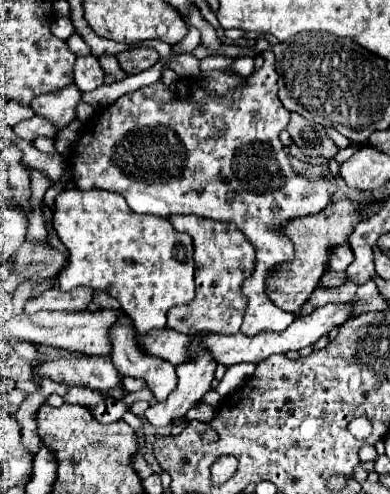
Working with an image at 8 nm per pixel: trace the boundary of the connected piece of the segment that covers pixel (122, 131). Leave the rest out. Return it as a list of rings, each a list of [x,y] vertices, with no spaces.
[[[265,51],[261,69],[253,71],[245,77],[243,85],[229,89],[225,95],[207,91],[199,85],[197,77],[181,77],[173,87],[165,87],[157,81],[133,93],[125,93],[111,105],[99,107],[85,123],[85,131],[75,147],[71,157],[71,175],[79,189],[101,187],[123,195],[135,213],[157,217],[197,215],[235,223],[257,251],[255,273],[243,285],[249,305],[243,317],[241,333],[255,335],[261,331],[283,331],[289,323],[293,323],[295,313],[277,309],[265,293],[269,269],[293,259],[293,245],[289,245],[289,239],[279,229],[293,217],[303,217],[325,209],[339,189],[335,179],[309,179],[291,167],[289,155],[279,141],[279,133],[289,125],[287,115],[289,111],[277,97],[275,57]]]

